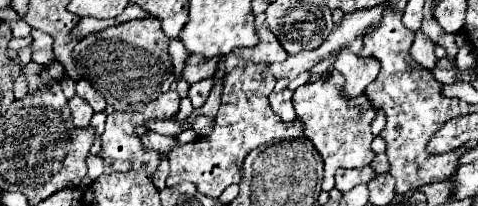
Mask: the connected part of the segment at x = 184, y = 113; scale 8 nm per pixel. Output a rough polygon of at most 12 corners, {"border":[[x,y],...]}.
{"border":[[182,99],[178,111],[178,123],[186,131],[188,115],[194,111],[188,99]]}

